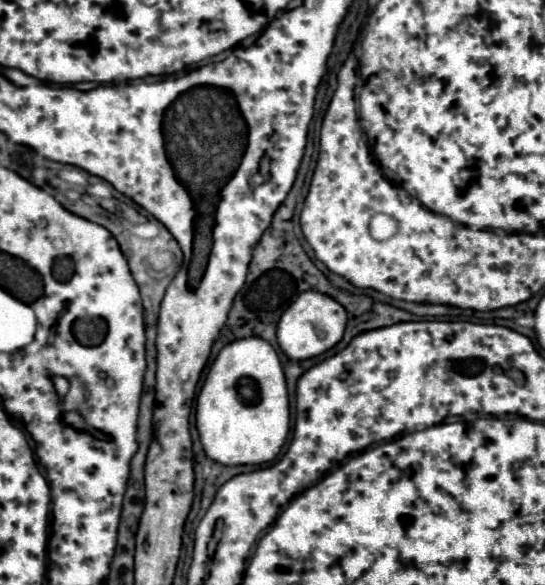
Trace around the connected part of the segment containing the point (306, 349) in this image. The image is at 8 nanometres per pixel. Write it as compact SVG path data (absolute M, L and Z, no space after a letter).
M305 291L295 299L285 315L281 315L277 325L277 343L291 361L305 361L335 347L343 339L345 323L347 313L335 299L321 295L319 291Z

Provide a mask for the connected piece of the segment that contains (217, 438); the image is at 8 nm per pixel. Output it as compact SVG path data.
M245 337L221 349L197 397L195 425L205 455L221 465L261 465L277 457L289 435L289 399L281 361L265 339Z

